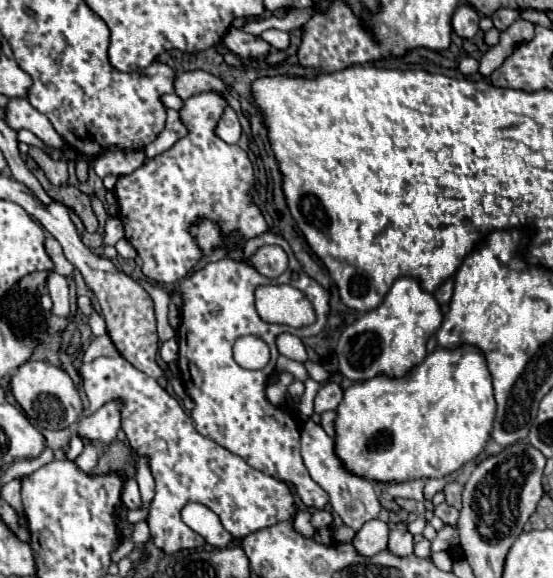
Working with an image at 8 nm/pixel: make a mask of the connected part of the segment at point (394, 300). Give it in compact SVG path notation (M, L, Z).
M397 278L381 306L343 328L335 346L341 374L351 382L365 382L379 374L389 378L409 376L425 360L427 338L437 332L441 320L443 316L433 294L425 292L413 278Z

